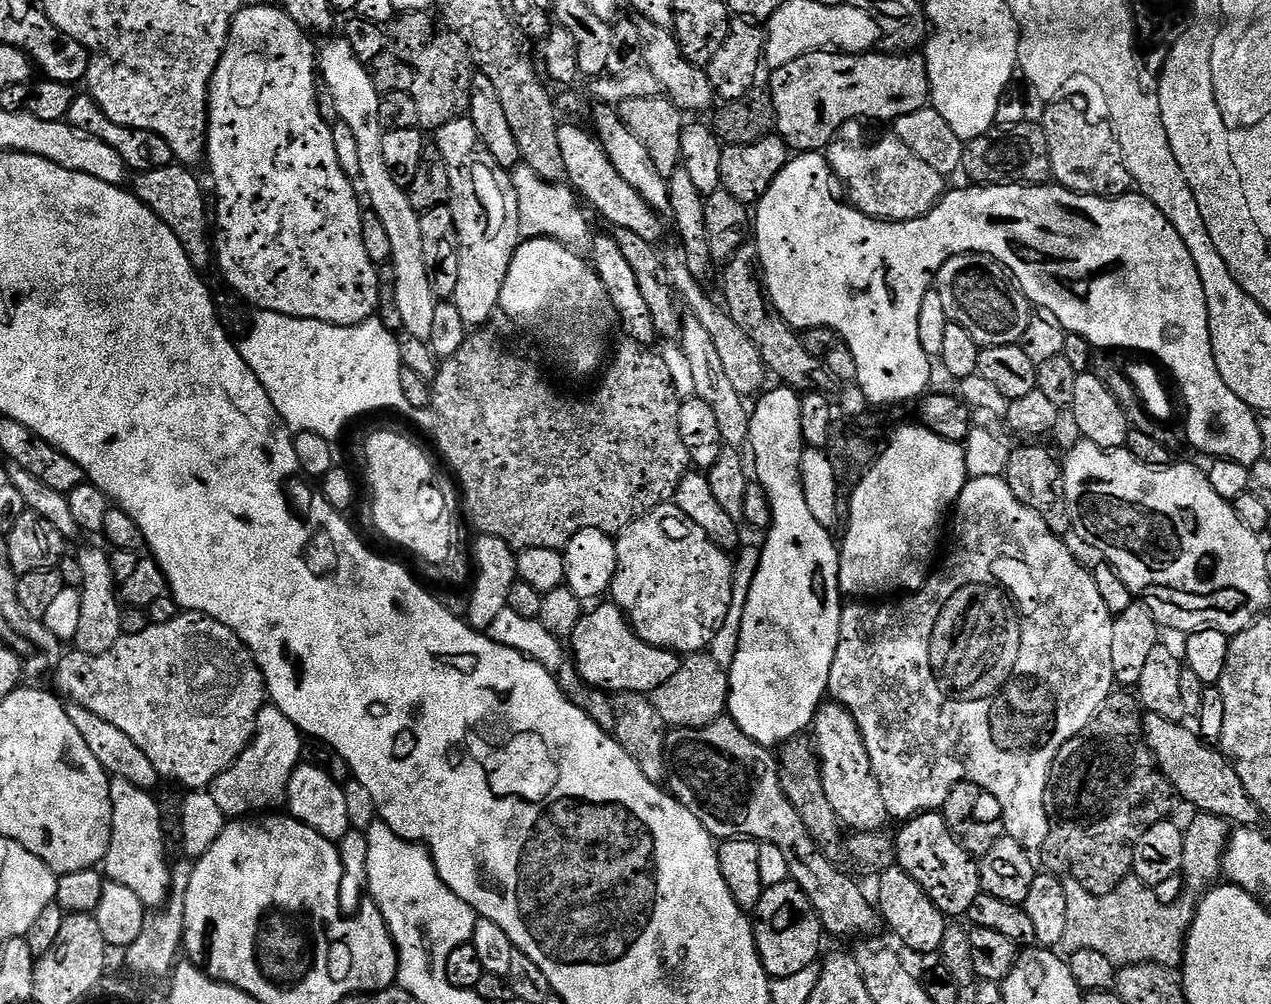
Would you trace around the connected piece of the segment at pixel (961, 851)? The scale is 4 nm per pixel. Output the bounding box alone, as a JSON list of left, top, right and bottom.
[895,811,982,917]

